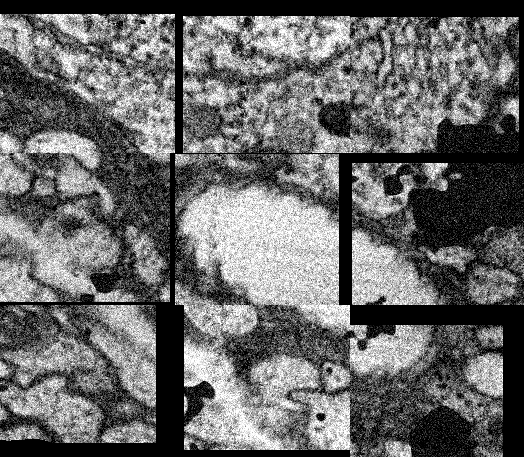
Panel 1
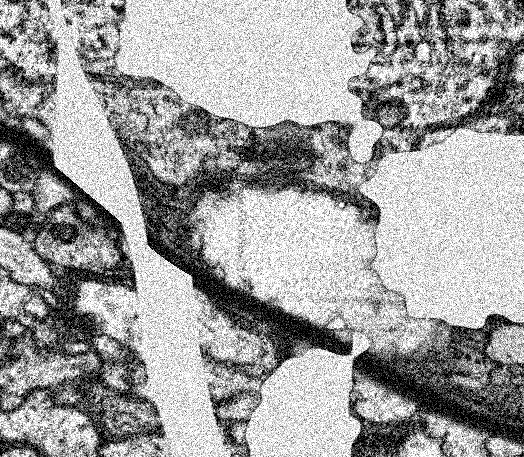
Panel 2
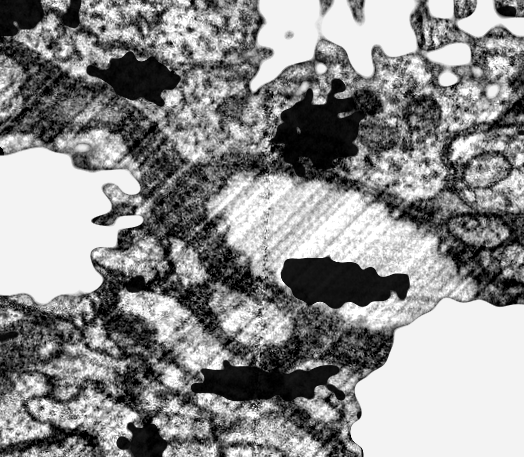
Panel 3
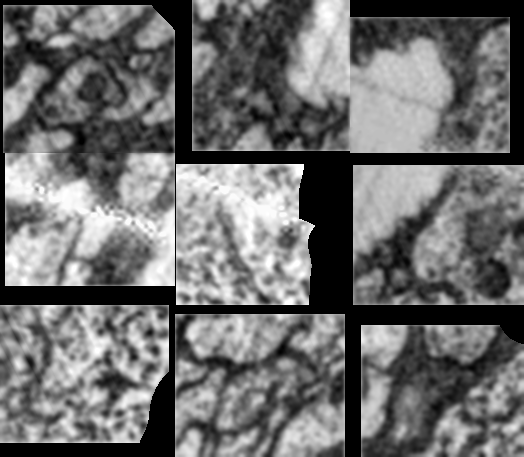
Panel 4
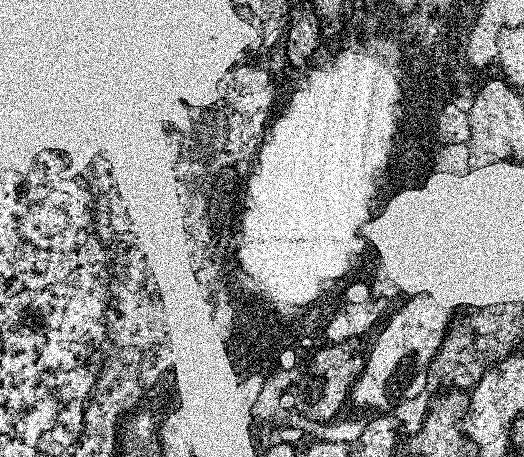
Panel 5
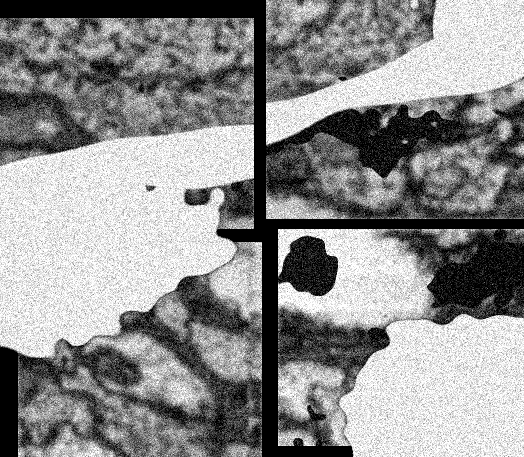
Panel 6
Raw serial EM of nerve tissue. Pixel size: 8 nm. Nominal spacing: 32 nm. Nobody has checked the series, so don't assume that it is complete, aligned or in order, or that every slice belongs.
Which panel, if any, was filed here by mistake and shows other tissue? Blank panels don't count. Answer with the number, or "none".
none

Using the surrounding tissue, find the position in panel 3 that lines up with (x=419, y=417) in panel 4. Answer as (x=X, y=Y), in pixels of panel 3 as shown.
(x=84, y=100)

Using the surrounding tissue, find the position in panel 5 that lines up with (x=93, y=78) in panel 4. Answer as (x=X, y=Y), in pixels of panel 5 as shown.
(x=314, y=401)

